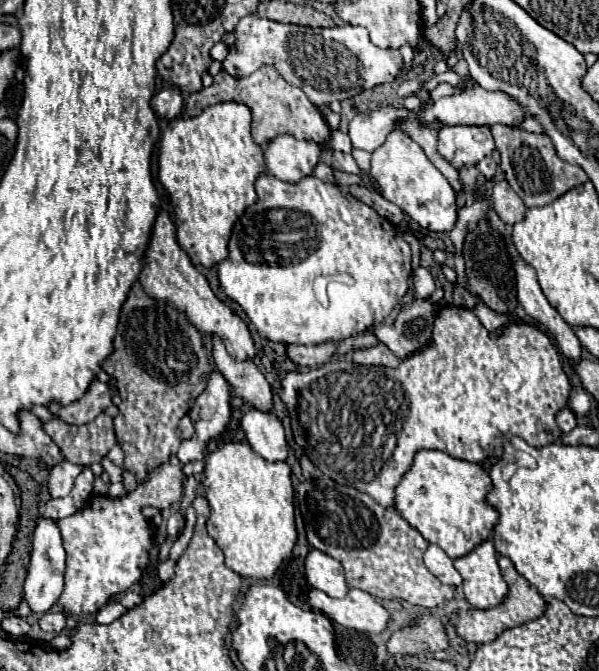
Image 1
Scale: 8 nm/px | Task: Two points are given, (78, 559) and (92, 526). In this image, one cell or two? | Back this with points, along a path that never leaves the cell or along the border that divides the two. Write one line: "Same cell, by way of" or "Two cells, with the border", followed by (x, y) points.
Same cell, by way of (76, 542)

